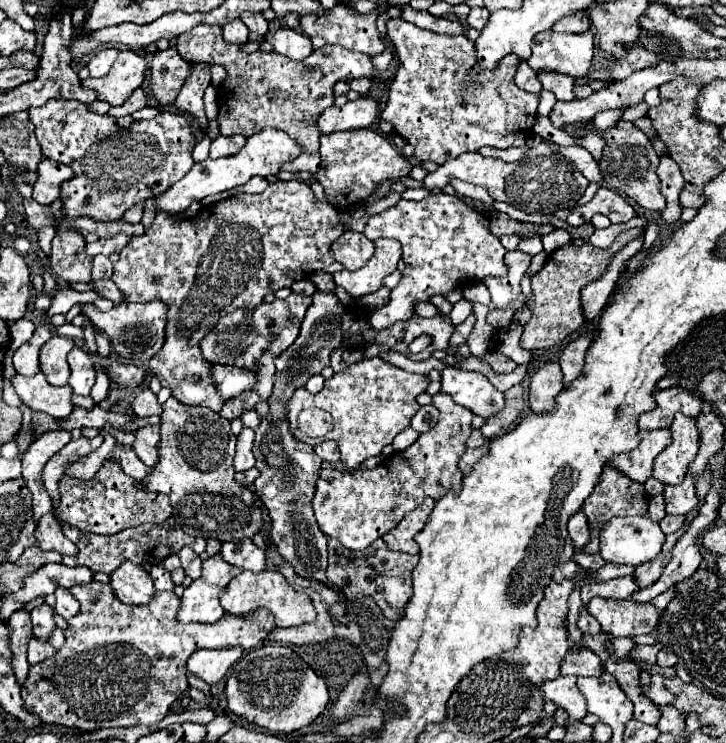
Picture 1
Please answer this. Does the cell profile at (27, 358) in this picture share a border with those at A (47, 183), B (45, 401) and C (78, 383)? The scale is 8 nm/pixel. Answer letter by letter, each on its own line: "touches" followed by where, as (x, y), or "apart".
A: apart
B: touches (28, 375)
C: apart

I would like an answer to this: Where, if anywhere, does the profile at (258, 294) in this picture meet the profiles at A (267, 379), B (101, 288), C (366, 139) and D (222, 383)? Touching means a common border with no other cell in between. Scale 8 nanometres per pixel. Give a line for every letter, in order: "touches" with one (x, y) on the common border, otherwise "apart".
A: touches (215, 324)
B: touches (118, 289)
C: touches (332, 206)
D: touches (214, 385)

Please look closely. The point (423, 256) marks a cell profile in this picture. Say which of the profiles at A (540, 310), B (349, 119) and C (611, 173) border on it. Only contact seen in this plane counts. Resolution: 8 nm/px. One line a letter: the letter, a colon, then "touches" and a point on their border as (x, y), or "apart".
A: apart
B: apart
C: apart

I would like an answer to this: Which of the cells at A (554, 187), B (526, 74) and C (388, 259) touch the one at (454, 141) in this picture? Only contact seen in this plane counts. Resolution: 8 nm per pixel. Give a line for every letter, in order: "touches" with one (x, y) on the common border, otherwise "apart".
A: touches (458, 156)
B: touches (520, 86)
C: apart

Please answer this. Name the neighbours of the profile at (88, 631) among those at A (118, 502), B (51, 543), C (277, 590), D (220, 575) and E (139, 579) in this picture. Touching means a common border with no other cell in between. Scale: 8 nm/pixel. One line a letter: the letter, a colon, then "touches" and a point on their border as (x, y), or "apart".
A: apart
B: apart
C: touches (254, 612)
D: touches (193, 622)
E: touches (129, 603)

